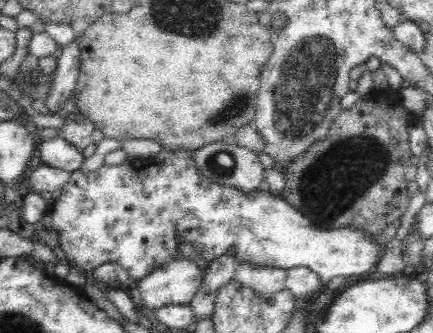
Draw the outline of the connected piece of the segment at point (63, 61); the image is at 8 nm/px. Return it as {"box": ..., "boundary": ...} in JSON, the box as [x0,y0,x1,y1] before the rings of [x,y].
{"box":[43,40,79,116],"boundary":[[[73,40],[71,43],[62,48],[61,55],[56,59],[57,66],[55,66],[55,72],[53,72],[53,82],[49,84],[49,92],[47,96],[43,98],[45,108],[49,111],[44,116],[55,116],[63,108],[67,99],[75,90],[75,82],[77,82],[77,76],[79,76],[79,45],[77,41]]]}

